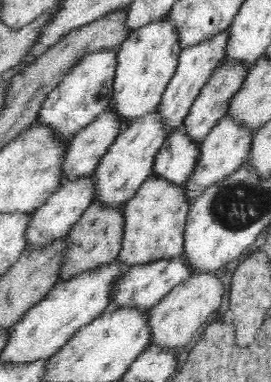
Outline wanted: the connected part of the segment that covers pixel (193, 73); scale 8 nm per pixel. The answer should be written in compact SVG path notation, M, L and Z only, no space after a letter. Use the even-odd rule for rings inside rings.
M224 30L216 36L212 36L210 40L204 40L203 43L181 50L177 68L165 86L156 110L156 114L160 118L160 123L163 123L169 132L173 133L182 129L189 108L192 106L194 100L196 100L196 95L200 92L203 84L225 62L227 36L227 30Z

